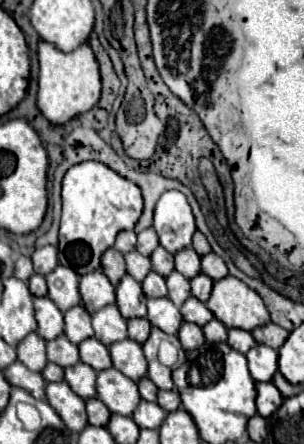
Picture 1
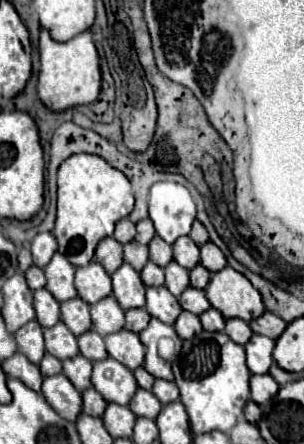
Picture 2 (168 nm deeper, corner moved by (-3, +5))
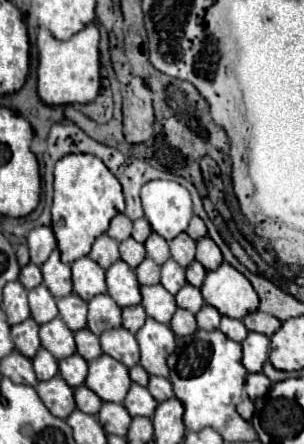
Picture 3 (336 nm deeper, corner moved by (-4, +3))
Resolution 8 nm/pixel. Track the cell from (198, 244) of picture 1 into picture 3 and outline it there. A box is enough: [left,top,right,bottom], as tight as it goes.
[186,216,206,240]

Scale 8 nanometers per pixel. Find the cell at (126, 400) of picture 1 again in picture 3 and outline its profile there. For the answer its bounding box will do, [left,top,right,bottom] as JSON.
[84,354,132,402]

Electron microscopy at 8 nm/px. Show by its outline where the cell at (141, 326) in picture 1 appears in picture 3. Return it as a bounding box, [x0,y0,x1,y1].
[122,304,146,334]

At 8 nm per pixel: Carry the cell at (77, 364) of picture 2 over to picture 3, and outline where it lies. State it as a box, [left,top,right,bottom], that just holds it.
[58,354,88,388]

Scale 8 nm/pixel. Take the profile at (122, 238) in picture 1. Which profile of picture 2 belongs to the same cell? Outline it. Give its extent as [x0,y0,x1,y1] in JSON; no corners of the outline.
[113,218,137,244]

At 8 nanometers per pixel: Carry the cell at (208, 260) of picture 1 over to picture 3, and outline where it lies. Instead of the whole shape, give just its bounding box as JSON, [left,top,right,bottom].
[196,236,222,270]

